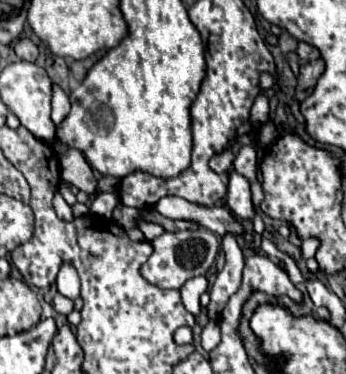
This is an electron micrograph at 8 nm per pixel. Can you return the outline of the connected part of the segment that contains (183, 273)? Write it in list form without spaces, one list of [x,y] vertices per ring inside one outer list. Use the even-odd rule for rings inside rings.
[[[183,230],[183,232],[165,232],[159,238],[153,240],[153,254],[151,258],[141,266],[141,276],[159,286],[159,288],[181,288],[189,278],[201,276],[209,270],[209,266],[215,262],[215,256],[219,252],[219,240],[209,230]]]

